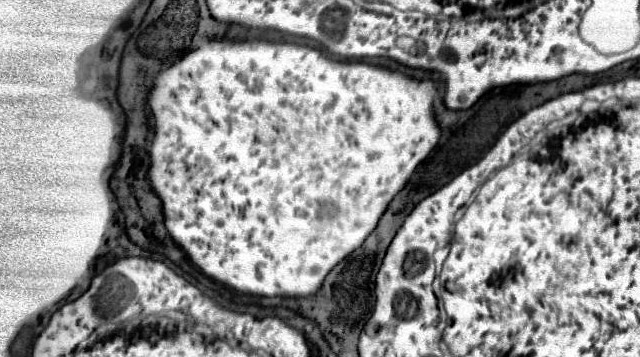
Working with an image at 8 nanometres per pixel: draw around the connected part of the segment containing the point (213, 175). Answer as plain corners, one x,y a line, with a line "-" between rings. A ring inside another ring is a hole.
213,38
205,41
205,45
187,51
179,61
175,61
169,69
163,69
155,75
153,87
149,91
149,109
155,117
155,135
153,135
153,143
149,149
149,185
151,191
159,197
161,207
163,207
163,217
165,217
165,229
169,231
171,239
189,255
189,259
193,261
195,267
199,267
209,279
215,279
223,285
227,285
229,289
243,293
243,295
253,295
253,297
291,297
291,299
299,299
299,297
311,297
319,291
319,285
323,285
327,273
339,263
343,261
343,257
349,257
359,245
363,245
363,241
375,231
375,225
379,223
379,217
387,211
387,205
391,205
395,193
399,193
399,189
403,189
403,185
407,185
407,181
411,179
411,173
415,173
415,169
433,153
433,149
439,143
441,137
441,127
437,123
435,117
435,107
433,107
433,99
435,99
435,83
433,81
419,81
419,79
411,79
395,69
387,69
381,65
371,65
371,63
355,63
355,61
335,61
325,57
319,49
307,47
307,45
295,45
295,43
269,43
265,39
246,39
243,41
230,41
228,39

